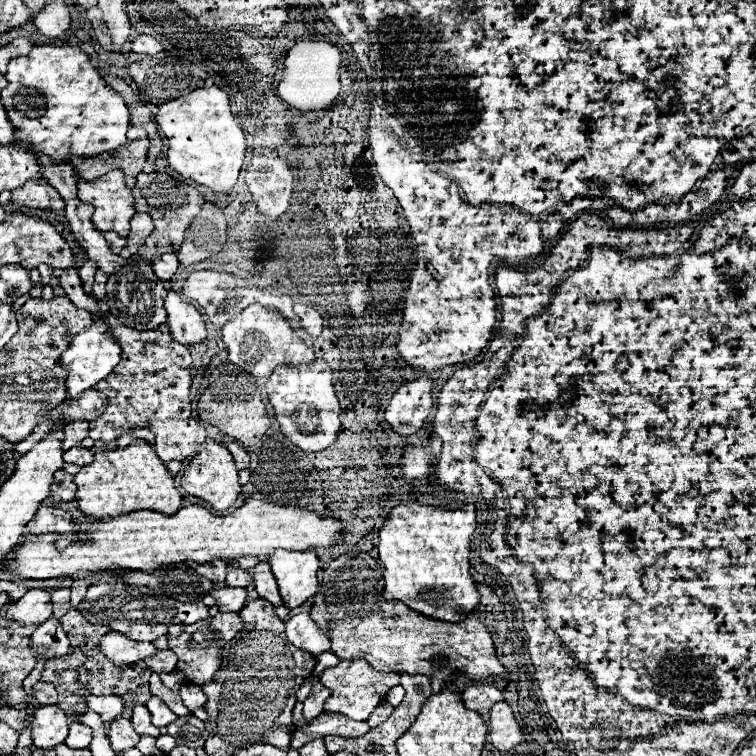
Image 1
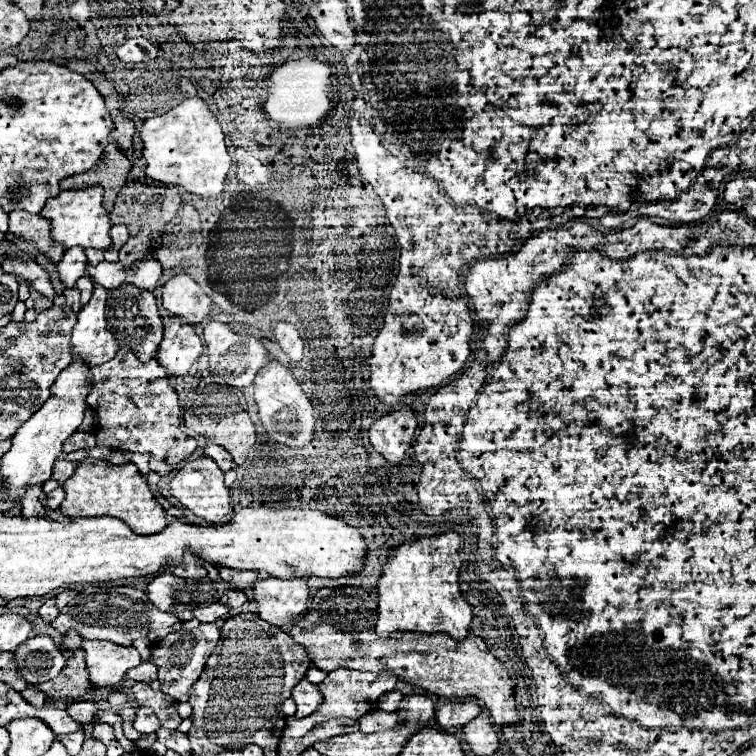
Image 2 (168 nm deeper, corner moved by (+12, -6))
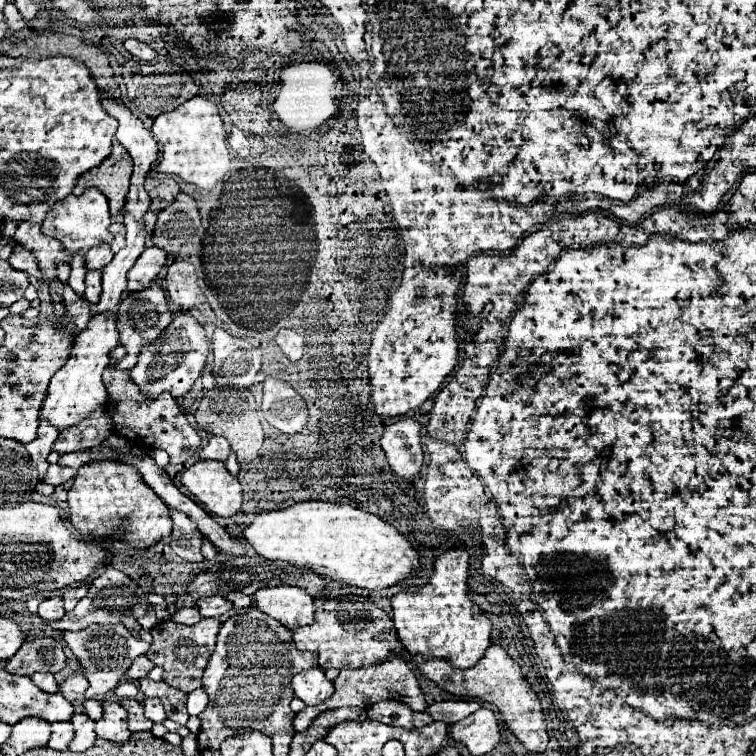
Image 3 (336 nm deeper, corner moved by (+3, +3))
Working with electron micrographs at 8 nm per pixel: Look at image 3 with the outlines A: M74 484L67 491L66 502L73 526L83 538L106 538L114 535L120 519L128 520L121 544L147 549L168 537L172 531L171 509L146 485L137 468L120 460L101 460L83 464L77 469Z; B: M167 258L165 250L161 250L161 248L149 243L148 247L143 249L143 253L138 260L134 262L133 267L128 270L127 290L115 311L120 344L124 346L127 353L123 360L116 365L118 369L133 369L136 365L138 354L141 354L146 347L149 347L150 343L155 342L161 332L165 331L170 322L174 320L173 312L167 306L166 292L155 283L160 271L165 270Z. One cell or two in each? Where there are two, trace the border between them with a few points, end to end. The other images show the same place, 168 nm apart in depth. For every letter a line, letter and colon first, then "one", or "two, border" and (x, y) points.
A: one
B: two, border (154, 282), (143, 289), (131, 290), (126, 293)

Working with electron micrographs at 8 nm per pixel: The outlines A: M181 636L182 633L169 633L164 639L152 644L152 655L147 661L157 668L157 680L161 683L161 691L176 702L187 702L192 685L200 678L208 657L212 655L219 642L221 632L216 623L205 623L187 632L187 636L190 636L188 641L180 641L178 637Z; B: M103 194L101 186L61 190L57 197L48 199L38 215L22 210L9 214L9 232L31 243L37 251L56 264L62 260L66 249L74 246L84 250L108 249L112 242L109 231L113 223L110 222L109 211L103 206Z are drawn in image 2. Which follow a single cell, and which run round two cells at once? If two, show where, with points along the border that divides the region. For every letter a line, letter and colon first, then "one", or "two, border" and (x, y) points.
A: one
B: two, border (39, 214), (49, 223), (49, 236), (66, 248)

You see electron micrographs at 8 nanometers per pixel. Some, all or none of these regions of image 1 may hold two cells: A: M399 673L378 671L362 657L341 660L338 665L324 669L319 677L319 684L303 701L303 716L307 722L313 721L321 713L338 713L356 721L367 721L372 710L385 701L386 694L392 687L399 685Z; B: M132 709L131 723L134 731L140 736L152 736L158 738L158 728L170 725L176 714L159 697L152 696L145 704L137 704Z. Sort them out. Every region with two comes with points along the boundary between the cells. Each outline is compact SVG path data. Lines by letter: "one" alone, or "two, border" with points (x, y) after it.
A: two, border (318, 684), (325, 686), (330, 691), (330, 694), (323, 703), (325, 711)
B: two, border (145, 704), (150, 713), (150, 720), (157, 728)

